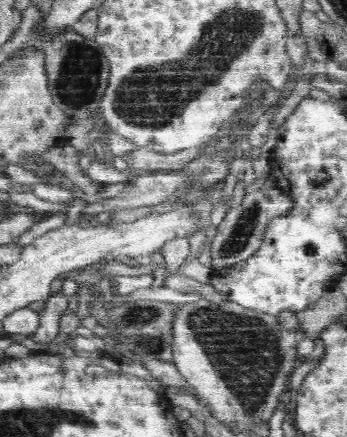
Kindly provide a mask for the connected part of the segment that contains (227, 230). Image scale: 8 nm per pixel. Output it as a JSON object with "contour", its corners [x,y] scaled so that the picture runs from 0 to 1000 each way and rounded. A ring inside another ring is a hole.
{"contour":[[[784,430],[755,437],[726,437],[706,444],[697,465],[686,474],[663,476],[625,517],[620,542],[608,554],[608,600],[599,600],[599,618],[608,636],[625,638],[680,604],[720,590],[758,556],[769,513],[790,499],[847,476],[850,462],[807,432]]]}

